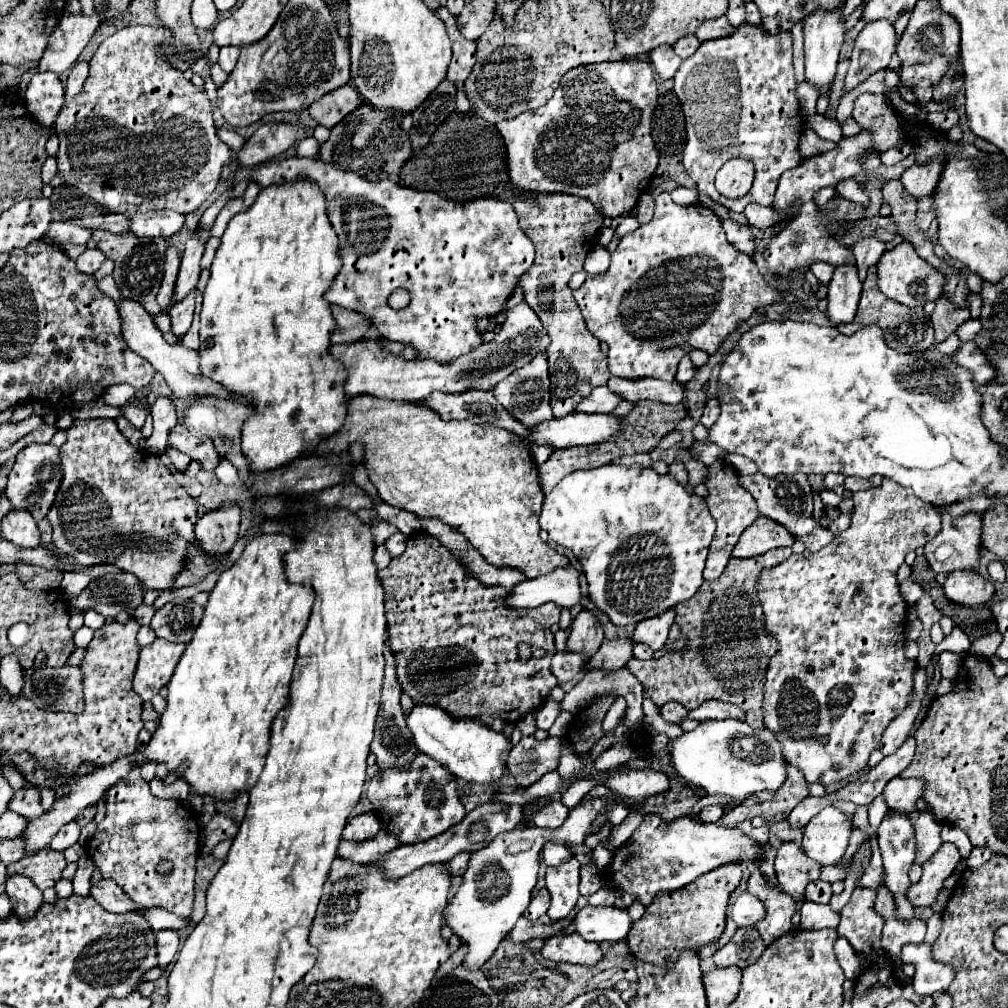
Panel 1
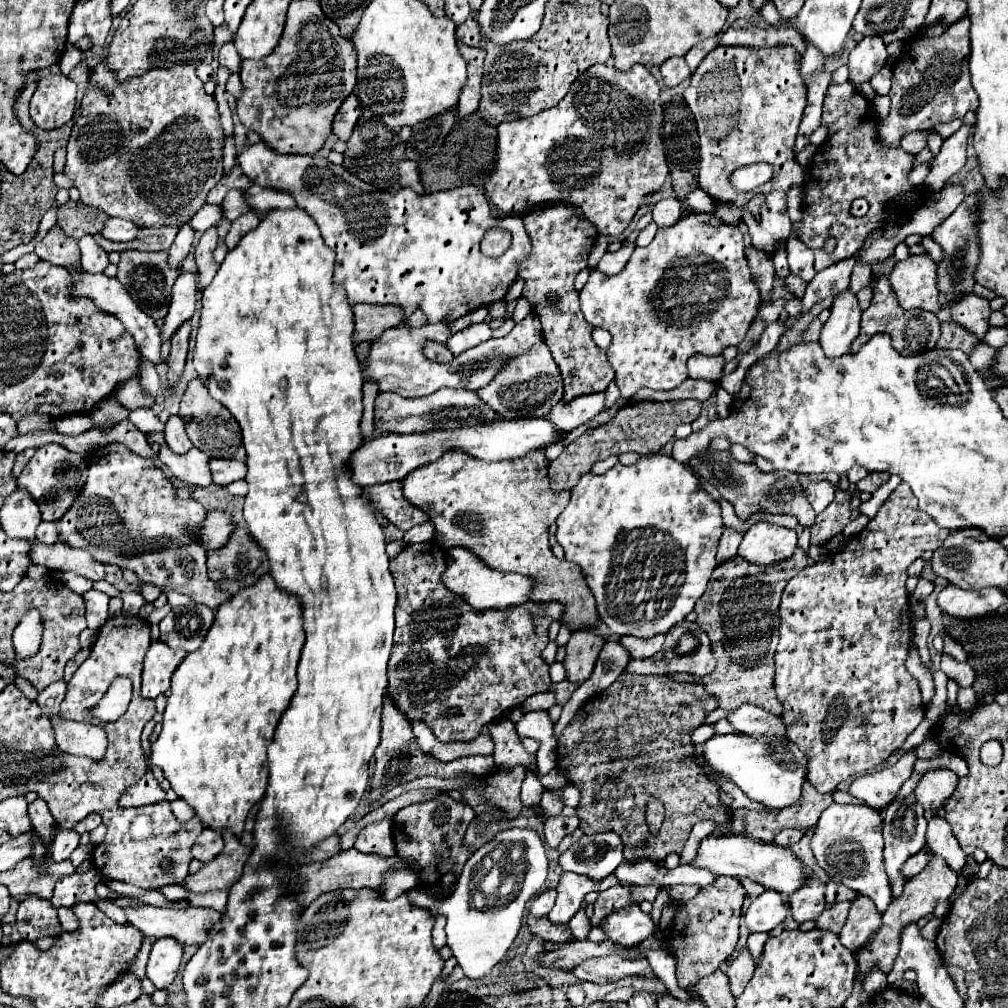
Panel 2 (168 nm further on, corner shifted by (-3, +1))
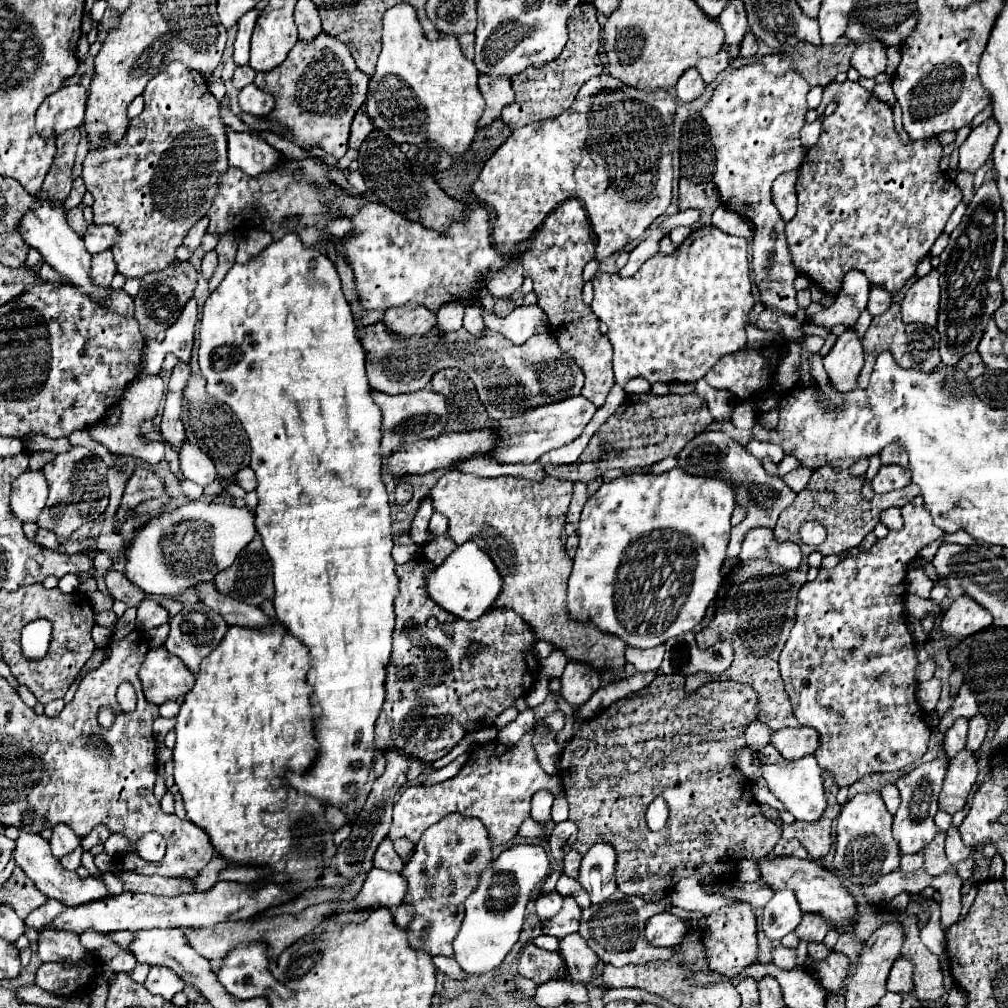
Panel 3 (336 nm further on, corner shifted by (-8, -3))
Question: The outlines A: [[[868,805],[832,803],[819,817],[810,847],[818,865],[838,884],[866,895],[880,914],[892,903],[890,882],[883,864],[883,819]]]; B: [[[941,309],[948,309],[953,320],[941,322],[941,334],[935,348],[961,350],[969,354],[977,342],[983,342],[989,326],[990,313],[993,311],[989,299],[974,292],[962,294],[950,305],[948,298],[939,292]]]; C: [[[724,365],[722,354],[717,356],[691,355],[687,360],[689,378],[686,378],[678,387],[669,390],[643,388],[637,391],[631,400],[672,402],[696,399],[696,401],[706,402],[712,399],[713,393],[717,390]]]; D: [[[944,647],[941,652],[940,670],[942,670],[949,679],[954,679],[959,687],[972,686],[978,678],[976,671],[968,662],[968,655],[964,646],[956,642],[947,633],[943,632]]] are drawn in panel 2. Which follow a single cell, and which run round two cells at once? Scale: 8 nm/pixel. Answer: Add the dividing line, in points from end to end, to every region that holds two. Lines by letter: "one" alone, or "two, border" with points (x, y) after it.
A: one
B: two, border (953, 319), (969, 330), (977, 341)
C: two, border (689, 378), (714, 380), (717, 383)
D: two, border (942, 652), (947, 652), (959, 662), (966, 664)

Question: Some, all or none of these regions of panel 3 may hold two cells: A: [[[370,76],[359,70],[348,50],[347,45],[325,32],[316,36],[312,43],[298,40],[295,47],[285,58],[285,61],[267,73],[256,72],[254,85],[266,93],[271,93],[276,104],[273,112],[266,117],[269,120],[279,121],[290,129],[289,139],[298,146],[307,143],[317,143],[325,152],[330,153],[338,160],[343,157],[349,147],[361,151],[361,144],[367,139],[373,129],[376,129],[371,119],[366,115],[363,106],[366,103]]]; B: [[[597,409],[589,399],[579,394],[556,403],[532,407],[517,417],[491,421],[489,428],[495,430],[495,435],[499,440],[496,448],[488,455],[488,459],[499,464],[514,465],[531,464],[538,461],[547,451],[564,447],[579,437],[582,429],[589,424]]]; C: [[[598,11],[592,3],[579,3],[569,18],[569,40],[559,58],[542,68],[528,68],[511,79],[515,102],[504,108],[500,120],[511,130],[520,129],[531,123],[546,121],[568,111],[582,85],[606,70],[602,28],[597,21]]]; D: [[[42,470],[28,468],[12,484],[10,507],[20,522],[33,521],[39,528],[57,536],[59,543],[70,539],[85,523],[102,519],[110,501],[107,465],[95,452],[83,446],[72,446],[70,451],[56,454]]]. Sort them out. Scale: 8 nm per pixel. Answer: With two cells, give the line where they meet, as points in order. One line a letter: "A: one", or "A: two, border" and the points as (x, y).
A: two, border (362, 109), (359, 109), (351, 120), (347, 142), (348, 147)
B: one
C: one
D: two, border (42, 470), (48, 490), (45, 506), (36, 518), (36, 521)

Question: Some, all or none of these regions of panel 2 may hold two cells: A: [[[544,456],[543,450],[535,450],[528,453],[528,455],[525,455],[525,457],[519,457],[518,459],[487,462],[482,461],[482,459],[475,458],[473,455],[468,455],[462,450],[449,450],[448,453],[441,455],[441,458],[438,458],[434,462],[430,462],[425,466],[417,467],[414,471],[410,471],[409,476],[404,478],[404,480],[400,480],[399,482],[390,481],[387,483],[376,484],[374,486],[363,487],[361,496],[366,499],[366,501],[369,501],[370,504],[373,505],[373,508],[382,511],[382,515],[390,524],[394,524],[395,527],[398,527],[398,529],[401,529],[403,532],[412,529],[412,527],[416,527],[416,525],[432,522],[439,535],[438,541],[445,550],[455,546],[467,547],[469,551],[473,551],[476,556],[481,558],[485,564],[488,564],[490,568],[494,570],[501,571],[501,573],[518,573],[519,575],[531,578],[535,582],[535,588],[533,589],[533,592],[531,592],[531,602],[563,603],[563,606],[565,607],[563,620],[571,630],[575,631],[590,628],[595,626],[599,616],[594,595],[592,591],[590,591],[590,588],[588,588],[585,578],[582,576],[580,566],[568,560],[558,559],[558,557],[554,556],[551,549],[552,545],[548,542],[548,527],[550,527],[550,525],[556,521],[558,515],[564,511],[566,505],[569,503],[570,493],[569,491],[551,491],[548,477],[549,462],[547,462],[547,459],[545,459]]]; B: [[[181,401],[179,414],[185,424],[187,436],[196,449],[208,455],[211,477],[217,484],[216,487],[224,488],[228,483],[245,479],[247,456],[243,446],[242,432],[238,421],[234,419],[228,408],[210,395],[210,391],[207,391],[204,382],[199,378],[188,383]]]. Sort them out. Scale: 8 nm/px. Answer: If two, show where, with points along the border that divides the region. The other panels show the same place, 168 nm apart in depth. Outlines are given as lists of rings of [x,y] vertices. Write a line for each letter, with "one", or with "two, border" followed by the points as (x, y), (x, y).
A: two, border (399, 481), (403, 496), (410, 503), (421, 508), (430, 521)
B: two, border (209, 458), (227, 457), (244, 462)

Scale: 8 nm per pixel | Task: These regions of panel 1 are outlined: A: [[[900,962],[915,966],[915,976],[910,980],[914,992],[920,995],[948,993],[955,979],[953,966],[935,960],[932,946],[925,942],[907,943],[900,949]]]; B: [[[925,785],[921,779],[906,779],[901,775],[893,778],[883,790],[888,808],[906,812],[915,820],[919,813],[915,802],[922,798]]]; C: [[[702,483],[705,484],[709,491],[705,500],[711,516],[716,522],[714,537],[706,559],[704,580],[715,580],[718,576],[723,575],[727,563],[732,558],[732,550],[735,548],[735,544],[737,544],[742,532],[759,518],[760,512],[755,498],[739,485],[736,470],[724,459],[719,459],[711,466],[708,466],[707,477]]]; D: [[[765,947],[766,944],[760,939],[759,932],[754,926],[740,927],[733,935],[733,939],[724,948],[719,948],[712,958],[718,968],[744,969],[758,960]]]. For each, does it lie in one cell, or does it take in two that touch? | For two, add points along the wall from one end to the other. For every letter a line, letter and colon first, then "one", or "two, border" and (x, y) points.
A: one
B: one
C: one
D: one

